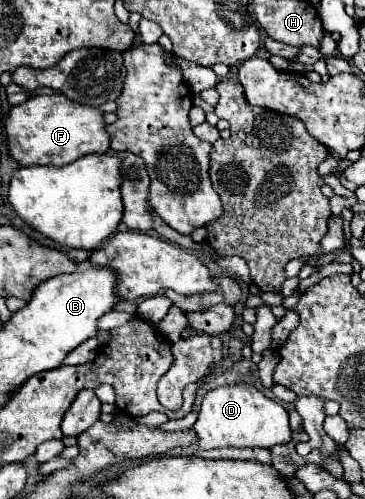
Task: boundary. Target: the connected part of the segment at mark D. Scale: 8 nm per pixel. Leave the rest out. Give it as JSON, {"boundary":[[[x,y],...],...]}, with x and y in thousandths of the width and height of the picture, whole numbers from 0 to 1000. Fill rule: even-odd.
{"boundary":[[[649,766],[600,774],[562,790],[545,822],[545,838],[529,854],[540,866],[545,898],[742,898],[753,890],[786,890],[797,882],[797,858],[786,822],[764,810],[737,802],[682,766]]]}

